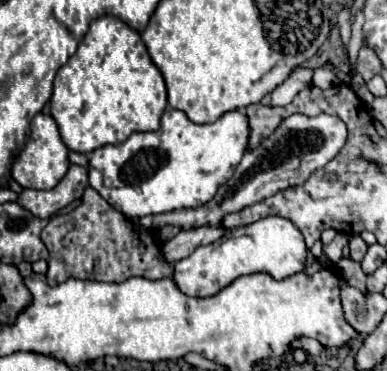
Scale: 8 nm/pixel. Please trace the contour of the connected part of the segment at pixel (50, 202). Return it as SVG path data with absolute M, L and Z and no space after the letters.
M70 165L64 179L50 191L36 191L36 189L24 189L18 197L18 203L24 205L32 215L48 219L56 215L60 209L64 209L68 203L82 197L84 189L88 185L88 169L80 165Z

